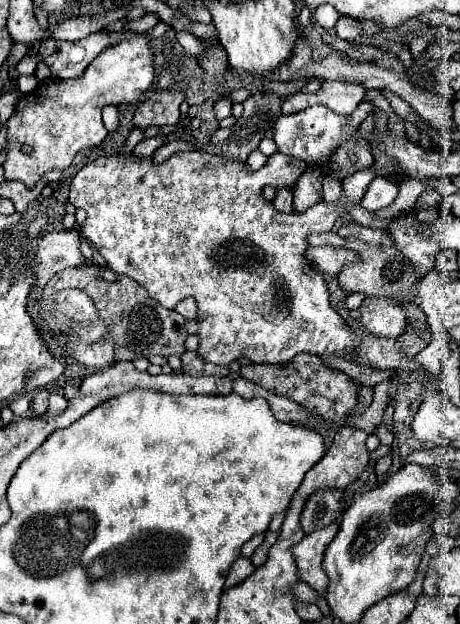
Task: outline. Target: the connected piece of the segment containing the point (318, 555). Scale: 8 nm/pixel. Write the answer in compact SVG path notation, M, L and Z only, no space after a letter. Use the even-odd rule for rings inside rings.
M332 522L330 526L304 536L292 548L296 564L302 574L302 582L310 584L318 594L326 594L328 588L328 578L326 572L322 570L322 562L324 562L324 550L334 540L336 534L338 534L338 524Z

